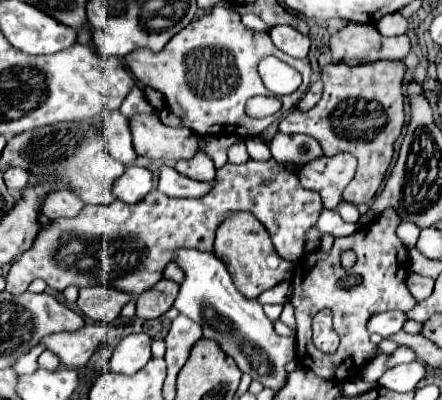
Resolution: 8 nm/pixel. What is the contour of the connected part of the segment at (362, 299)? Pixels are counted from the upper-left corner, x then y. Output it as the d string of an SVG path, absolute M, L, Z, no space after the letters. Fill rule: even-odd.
M385 210L379 220L361 226L361 230L353 232L351 236L335 238L329 252L313 250L299 258L291 278L291 304L295 308L297 320L297 362L303 368L313 370L317 376L331 382L353 378L365 364L373 360L373 352L377 348L369 340L365 316L373 316L383 310L411 310L415 306L415 298L405 286L409 274L409 254L395 234L399 222L401 220L395 210ZM347 248L353 248L357 254L357 262L349 270L345 270L339 262L339 254ZM323 308L329 308L333 312L335 330L341 336L341 344L335 354L319 352L311 340L313 314Z

